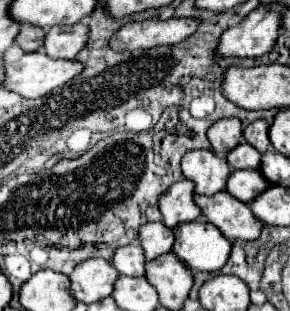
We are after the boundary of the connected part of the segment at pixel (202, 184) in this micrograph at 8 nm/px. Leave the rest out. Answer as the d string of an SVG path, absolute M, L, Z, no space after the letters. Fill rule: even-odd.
M189 151L183 161L183 177L195 183L195 193L213 195L225 187L229 165L225 159L215 157L213 151Z

